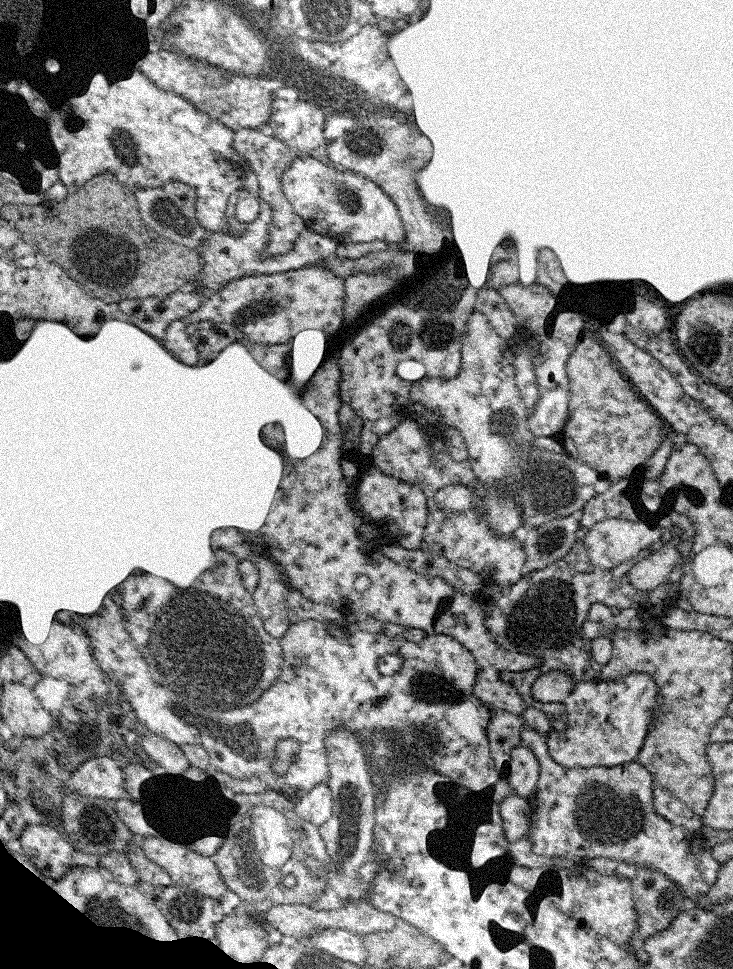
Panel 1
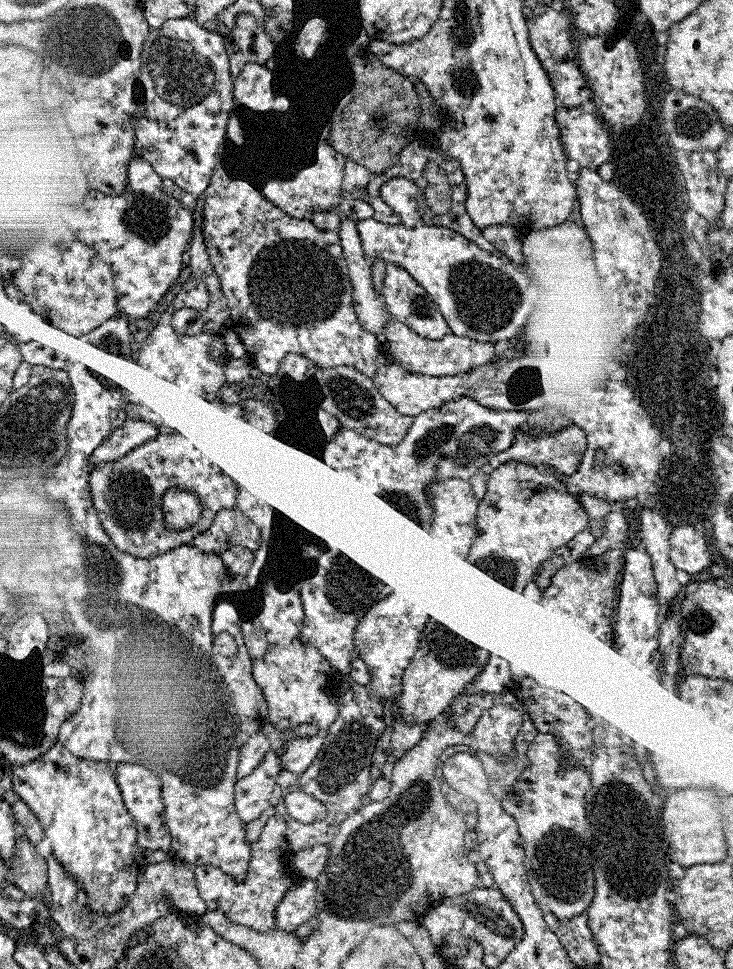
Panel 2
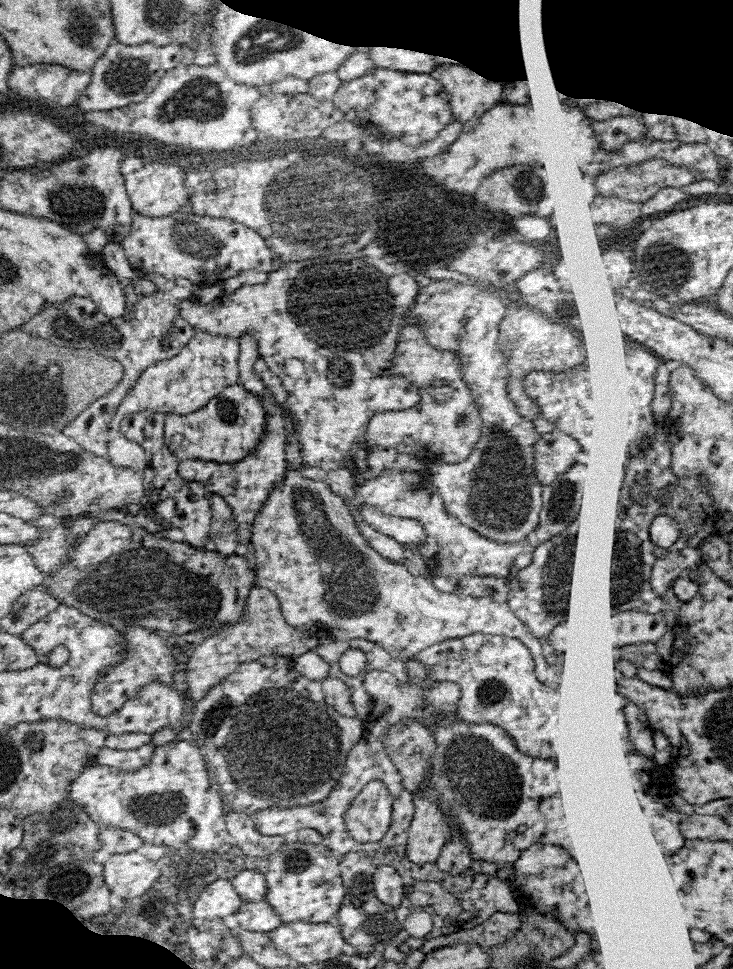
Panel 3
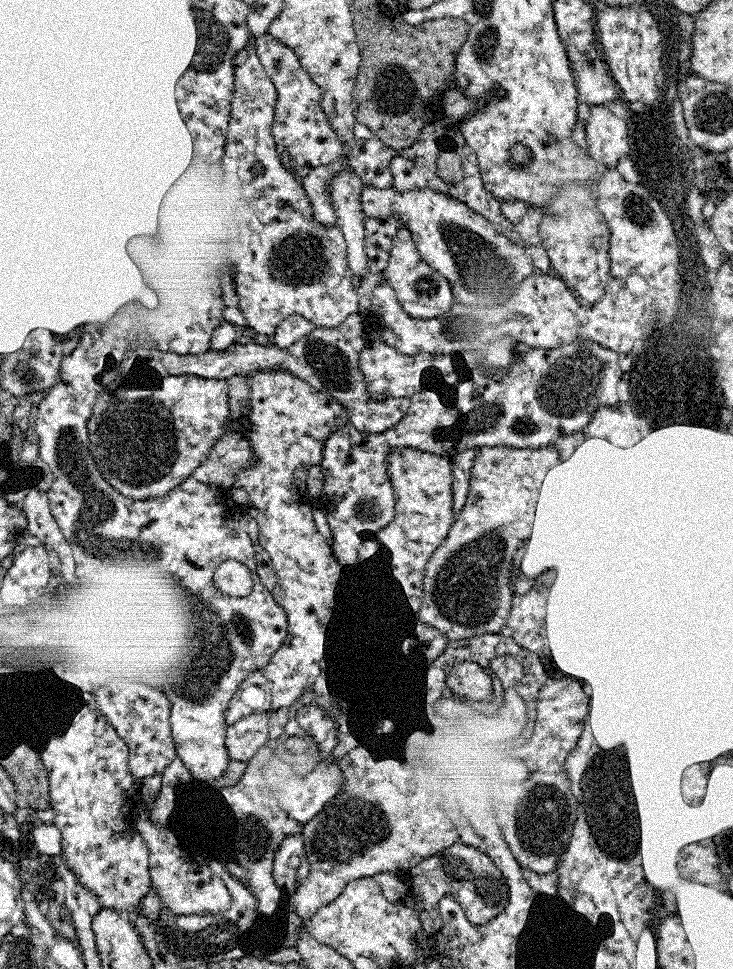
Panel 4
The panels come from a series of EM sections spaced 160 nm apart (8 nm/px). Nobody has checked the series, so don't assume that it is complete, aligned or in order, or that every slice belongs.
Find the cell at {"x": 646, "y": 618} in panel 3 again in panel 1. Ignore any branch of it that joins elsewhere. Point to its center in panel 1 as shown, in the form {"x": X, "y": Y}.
{"x": 300, "y": 517}

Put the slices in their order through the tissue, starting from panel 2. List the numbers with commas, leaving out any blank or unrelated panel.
2, 4, 1, 3

